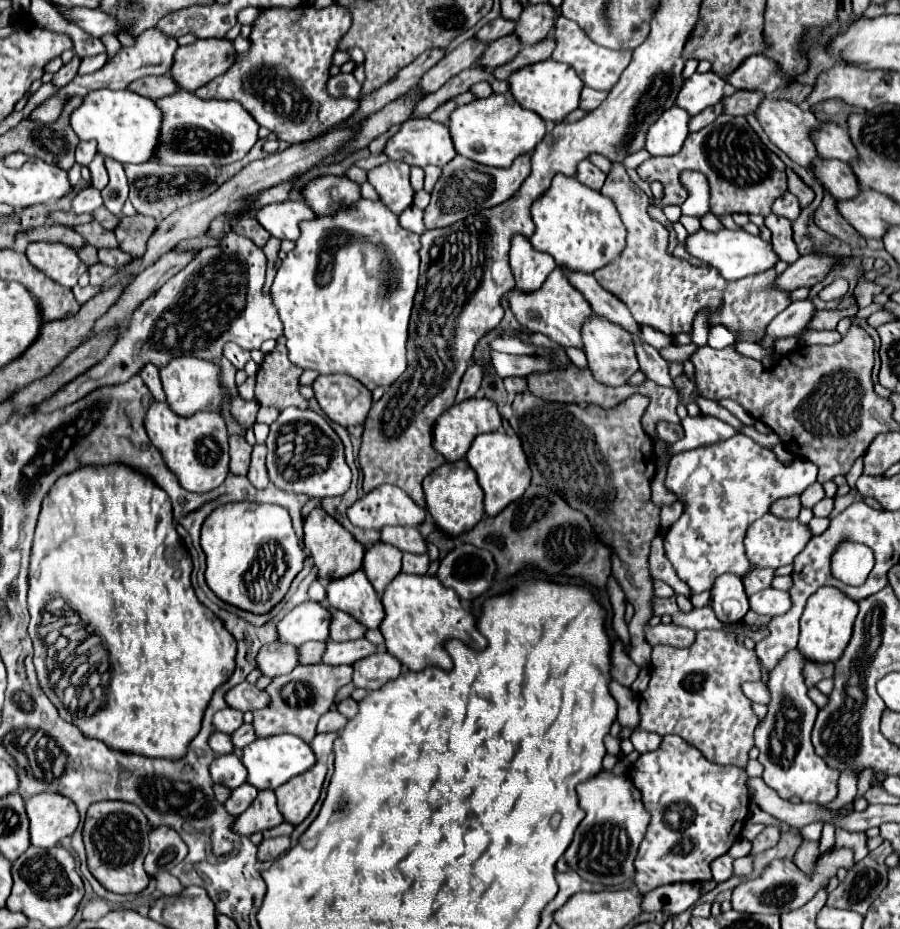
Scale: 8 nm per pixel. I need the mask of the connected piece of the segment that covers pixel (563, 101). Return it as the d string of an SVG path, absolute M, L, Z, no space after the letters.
M554 59L538 61L534 65L526 65L526 67L518 69L518 71L514 71L510 75L508 83L510 83L510 93L514 95L518 105L538 113L548 123L562 121L570 111L574 111L578 107L580 91L584 87L580 77L576 75L576 71L570 65L558 63Z

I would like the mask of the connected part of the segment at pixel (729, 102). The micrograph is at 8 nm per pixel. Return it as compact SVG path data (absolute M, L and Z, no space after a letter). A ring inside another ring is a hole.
M734 91L732 95L726 95L722 99L724 113L728 113L728 115L754 113L754 109L760 105L762 99L764 99L764 95L758 91Z

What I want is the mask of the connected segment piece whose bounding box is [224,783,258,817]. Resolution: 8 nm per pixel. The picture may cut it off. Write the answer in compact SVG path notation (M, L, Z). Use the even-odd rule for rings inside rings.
M244 783L244 785L236 787L236 789L232 789L232 793L230 793L230 797L226 799L224 807L226 807L226 811L228 811L232 817L238 817L242 811L248 809L248 805L252 805L252 801L256 799L256 795L258 795L258 791L256 791L252 785Z

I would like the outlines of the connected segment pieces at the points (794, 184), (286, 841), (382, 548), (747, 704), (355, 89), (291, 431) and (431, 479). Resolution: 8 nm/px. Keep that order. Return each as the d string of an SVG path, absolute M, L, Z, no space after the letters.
M788 169L788 191L798 197L800 205L810 205L814 201L812 187L808 187L792 169Z
M274 837L274 839L264 839L262 845L258 847L258 859L260 861L270 861L278 859L290 849L290 837Z
M378 541L378 545L370 545L370 549L366 549L362 571L378 595L382 595L386 585L400 573L400 561L402 551L386 545L384 541Z
M698 631L694 645L686 649L656 645L650 683L640 695L640 727L658 735L680 735L712 763L746 767L758 717L752 711L752 701L742 693L742 683L758 679L756 653L738 645L732 631Z
M338 73L328 79L326 91L330 91L332 97L350 97L356 99L360 95L360 83L352 73Z
M288 407L270 425L266 439L266 469L270 481L284 491L304 493L318 499L344 495L350 487L350 467L344 461L344 445L326 419L312 409Z
M466 459L454 461L454 463L444 463L440 469L434 469L422 483L424 493L426 493L426 505L428 513L436 521L436 525L446 531L452 537L468 533L482 517L484 517L484 491L476 481L474 469L466 463Z

